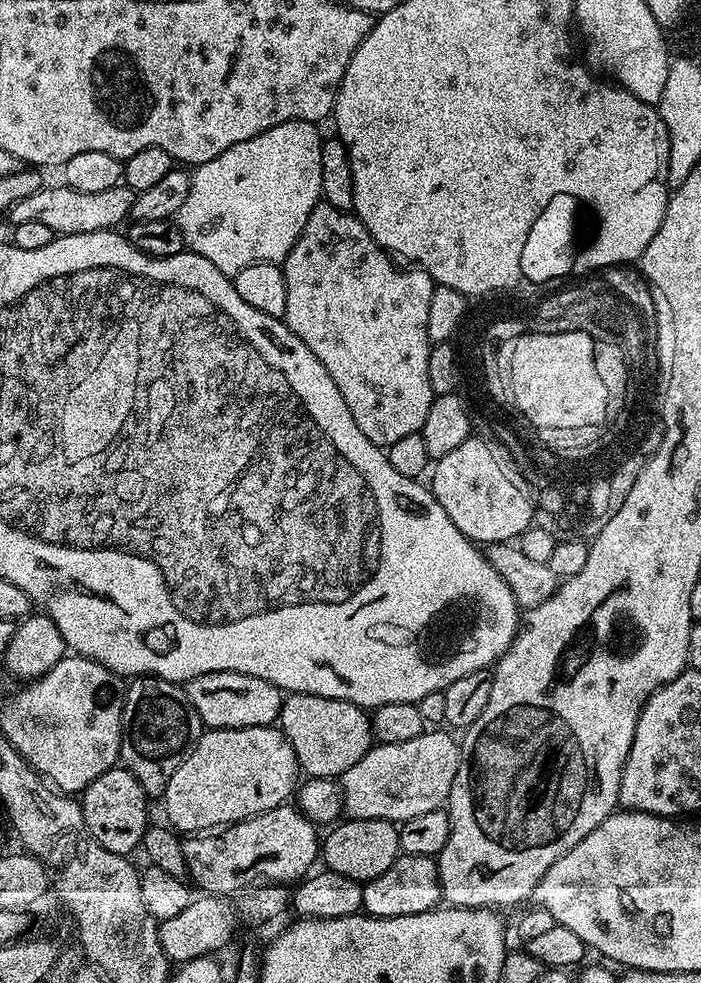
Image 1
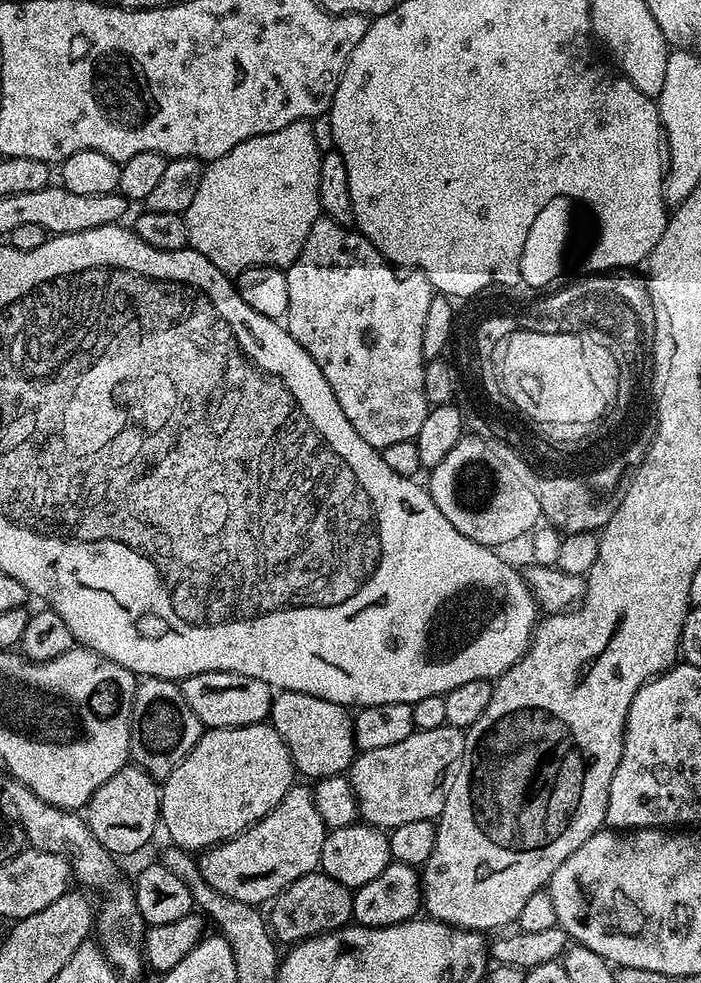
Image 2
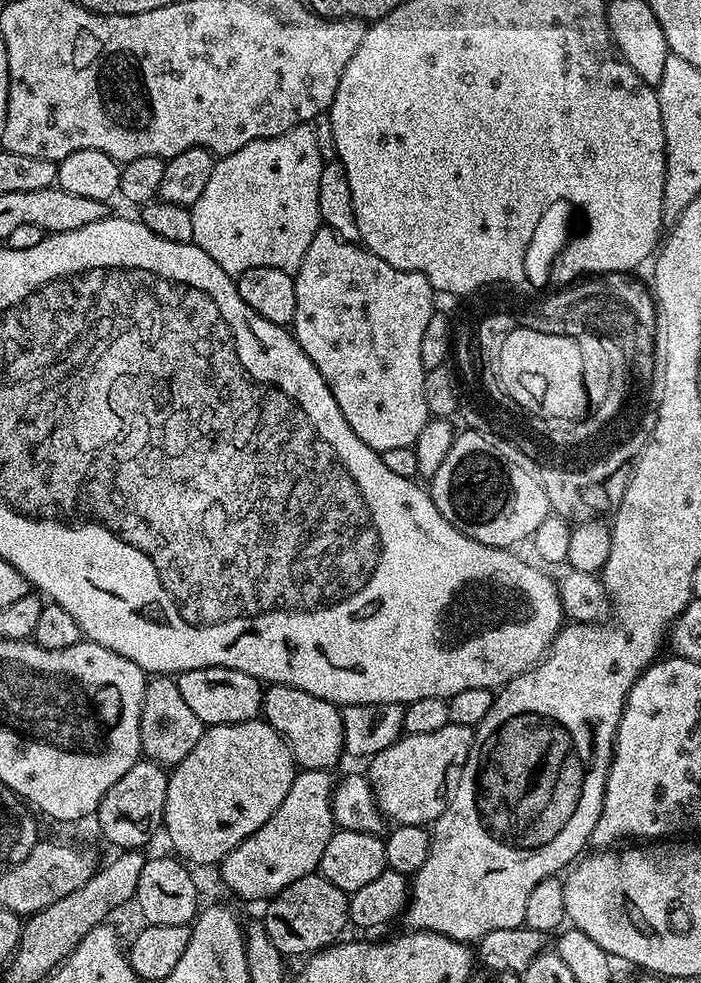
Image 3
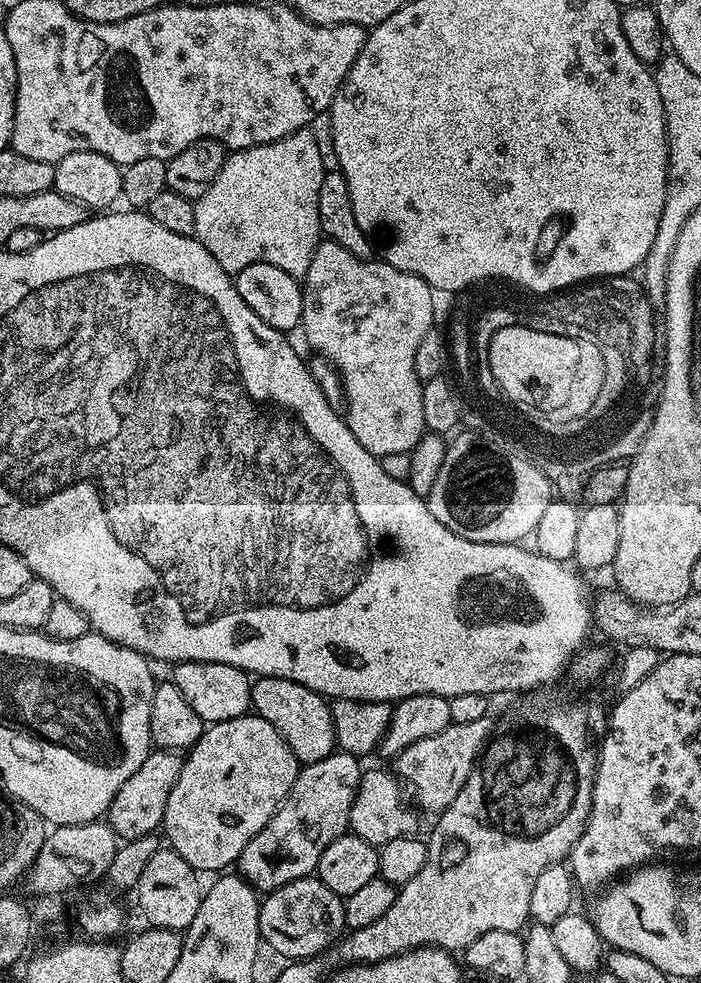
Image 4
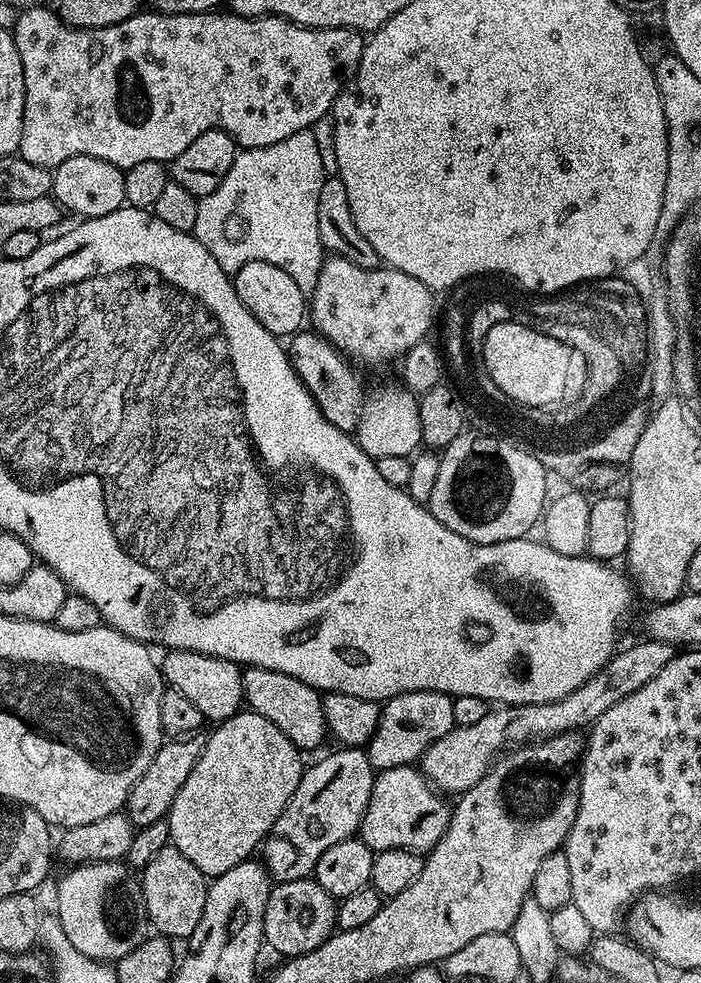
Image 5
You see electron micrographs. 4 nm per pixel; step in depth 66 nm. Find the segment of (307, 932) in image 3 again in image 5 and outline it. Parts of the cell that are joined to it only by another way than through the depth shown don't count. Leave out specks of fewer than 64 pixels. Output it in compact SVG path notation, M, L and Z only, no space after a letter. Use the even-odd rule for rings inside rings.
M314 878L279 881L269 891L264 915L264 938L267 947L281 952L281 957L301 956L326 942L337 931L337 901Z

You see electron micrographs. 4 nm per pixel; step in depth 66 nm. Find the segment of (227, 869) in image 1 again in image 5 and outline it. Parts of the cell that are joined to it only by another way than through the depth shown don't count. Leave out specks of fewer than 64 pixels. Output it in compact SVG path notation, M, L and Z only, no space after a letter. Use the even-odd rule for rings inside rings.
M341 747L336 751L340 752L332 752L317 764L305 767L294 794L290 794L290 802L286 802L278 822L264 837L262 863L273 881L311 877L318 858L330 846L353 839L360 831L362 814L366 814L370 790L376 781L374 769L364 748Z

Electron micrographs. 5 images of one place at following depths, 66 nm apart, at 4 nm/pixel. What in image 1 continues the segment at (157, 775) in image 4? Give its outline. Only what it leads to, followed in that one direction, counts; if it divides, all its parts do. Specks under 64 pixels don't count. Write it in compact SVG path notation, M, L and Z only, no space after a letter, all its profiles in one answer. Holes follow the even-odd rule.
M117 766L106 770L106 774L98 774L98 778L94 778L94 782L90 782L90 786L84 788L79 801L89 834L107 852L128 856L141 847L144 832L150 827L150 797L142 790L138 778L134 778L134 774L130 774L128 768Z

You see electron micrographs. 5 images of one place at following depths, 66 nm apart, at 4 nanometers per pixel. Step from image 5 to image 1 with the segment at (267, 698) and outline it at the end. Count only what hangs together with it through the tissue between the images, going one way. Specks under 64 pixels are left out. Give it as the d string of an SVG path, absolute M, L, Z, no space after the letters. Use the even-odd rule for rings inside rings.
M305 692L285 695L278 727L294 750L299 771L308 778L338 778L374 746L369 713L338 698L322 698Z

